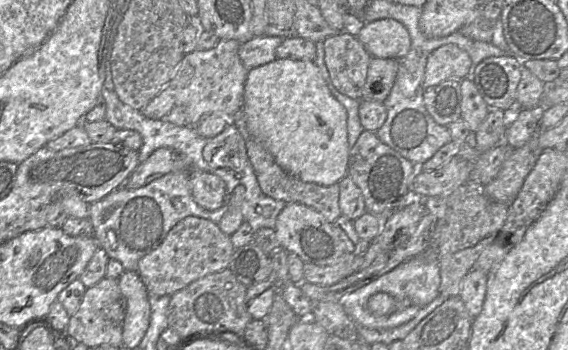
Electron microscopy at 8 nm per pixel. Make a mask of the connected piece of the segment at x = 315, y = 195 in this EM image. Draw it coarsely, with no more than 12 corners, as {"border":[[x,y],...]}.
{"border":[[242,110],[229,120],[245,138],[265,195],[300,203],[330,223],[341,215],[339,183],[322,186],[288,174],[249,136]]}

